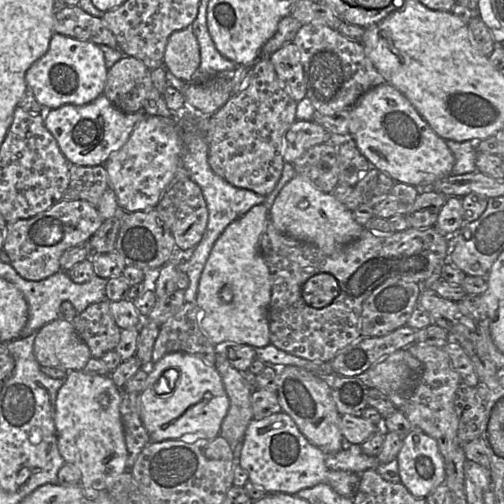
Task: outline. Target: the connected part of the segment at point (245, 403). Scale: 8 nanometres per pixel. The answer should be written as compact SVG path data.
M215 345L214 367L219 372L230 406L222 421L219 436L224 438L233 449L242 442L248 424L253 418L251 393L243 373L236 370L225 354L224 345Z

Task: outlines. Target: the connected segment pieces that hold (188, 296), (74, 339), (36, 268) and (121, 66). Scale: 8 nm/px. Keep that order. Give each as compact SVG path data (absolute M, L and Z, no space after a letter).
M197 123L197 133L195 133L195 128L190 128L189 140L187 140L186 142L183 142L183 137L181 136L181 132L180 132L180 137L181 137L181 141L182 141L182 152L181 152L181 158L180 158L180 165L182 167L184 167L188 171L188 178L191 179L192 181L194 181L201 188L203 196L204 196L205 201L206 201L207 209L208 209L208 222L207 222L207 227L206 227L205 233L204 233L201 241L199 242L199 244L189 253L189 261L186 262L186 274L189 277L189 285L188 285L187 289L185 290L184 299L185 299L186 302L195 302L201 273L202 273L202 271L204 269L204 266L205 266L205 264L206 264L206 262L207 262L207 260L209 258L209 255L211 253L211 250L212 250L216 240L219 238L221 233L225 230L225 228L230 223L232 223L233 221L235 221L236 219L238 219L240 217L242 217L243 215L245 215L253 206L256 206L256 205L259 205L261 203L264 203L266 197L264 197L262 195L259 195L259 194L257 194L257 193L255 193L255 192L253 192L251 190L235 187L235 186L231 185L230 183L228 183L226 180L224 180L222 177L218 176L217 174L215 174L213 172L213 170L211 169L211 167L210 167L210 165L208 163L208 144L205 141L205 138L203 137L203 133L200 130L200 123Z
M63 318L51 321L37 331L33 352L40 366L67 371L82 370L92 357L72 322Z
M62 199L31 218L7 223L3 249L21 277L43 280L61 270L60 258L66 250L89 241L102 223L97 208L86 200Z
M122 56L108 69L103 94L122 112L136 113L143 112L144 102L152 87L151 70L135 57Z

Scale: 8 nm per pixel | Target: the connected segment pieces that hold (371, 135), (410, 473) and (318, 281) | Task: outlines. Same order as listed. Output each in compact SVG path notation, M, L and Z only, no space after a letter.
M383 83L370 89L351 107L349 134L370 166L386 173L395 182L428 189L434 182L451 175L455 158L446 141L433 131L409 100L391 84Z
M413 428L403 439L396 457L400 483L416 498L426 498L446 478L437 441Z
M319 273L312 276L302 287L304 301L316 309L329 305L338 294L338 281L329 273Z

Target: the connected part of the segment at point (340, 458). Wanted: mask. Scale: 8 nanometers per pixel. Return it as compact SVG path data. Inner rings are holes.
M344 437L339 452L326 454L325 465L331 470L348 471L361 474L368 469L375 469L378 465L375 456L365 455L358 444L352 444Z

